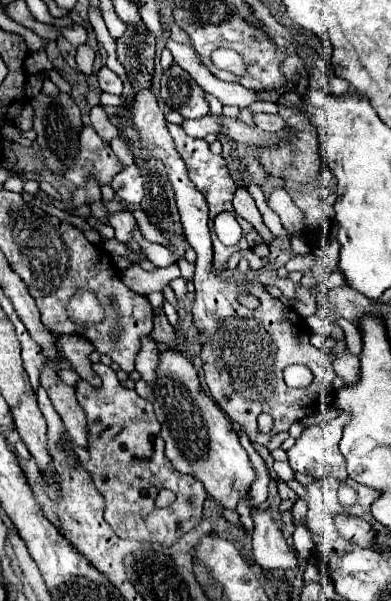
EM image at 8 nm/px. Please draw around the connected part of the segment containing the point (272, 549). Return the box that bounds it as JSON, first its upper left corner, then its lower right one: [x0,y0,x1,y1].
[251,506,297,570]

